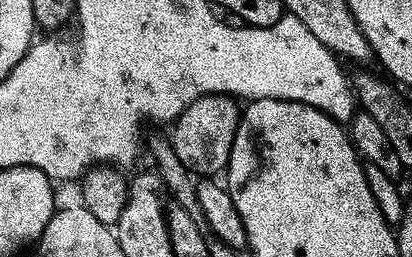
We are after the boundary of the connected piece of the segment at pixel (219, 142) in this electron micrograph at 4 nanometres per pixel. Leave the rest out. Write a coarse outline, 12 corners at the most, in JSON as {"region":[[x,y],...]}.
{"region":[[228,95],[196,99],[172,128],[181,164],[228,172],[242,114]]}

